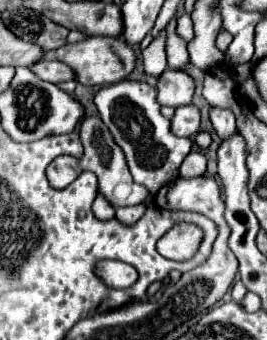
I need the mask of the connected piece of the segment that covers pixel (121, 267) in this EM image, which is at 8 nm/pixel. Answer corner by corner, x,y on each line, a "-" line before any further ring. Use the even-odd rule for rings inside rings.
102,260
97,263
95,273
111,288
131,288
137,282
137,270
119,260

